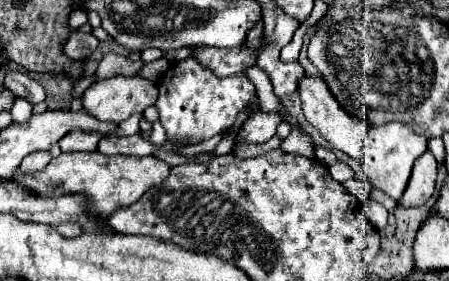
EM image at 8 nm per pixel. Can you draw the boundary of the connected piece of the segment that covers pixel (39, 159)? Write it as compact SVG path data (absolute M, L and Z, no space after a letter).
M37 150L35 154L27 154L27 158L23 158L21 162L21 170L23 172L35 172L35 170L43 170L51 160L51 154L47 150Z

